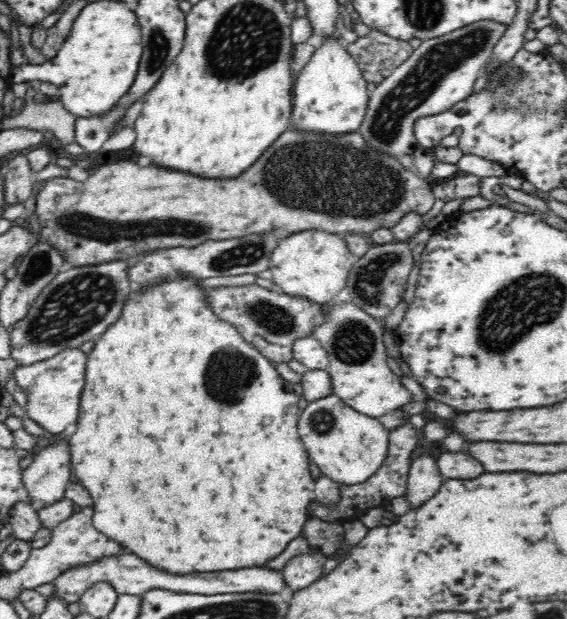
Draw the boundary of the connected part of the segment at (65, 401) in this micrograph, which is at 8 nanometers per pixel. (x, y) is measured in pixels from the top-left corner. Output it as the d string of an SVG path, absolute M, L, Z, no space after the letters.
M64 349L59 355L35 362L28 366L19 366L12 370L17 385L26 394L24 409L26 416L40 424L50 434L60 434L69 424L76 424L79 417L81 393L85 384L87 353L80 349Z

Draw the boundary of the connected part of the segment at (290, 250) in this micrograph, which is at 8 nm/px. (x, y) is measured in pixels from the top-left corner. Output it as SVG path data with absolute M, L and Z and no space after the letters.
M299 230L280 240L272 251L269 269L273 282L280 291L296 297L306 297L314 303L324 305L335 302L340 291L347 286L348 277L356 258L348 252L346 242L324 230Z

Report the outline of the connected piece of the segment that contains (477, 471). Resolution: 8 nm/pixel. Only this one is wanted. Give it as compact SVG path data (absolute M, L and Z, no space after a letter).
M442 452L438 456L438 469L446 480L473 480L484 474L480 462L468 454Z

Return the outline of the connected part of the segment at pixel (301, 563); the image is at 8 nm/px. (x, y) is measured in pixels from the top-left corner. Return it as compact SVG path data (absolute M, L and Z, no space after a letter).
M313 549L310 554L303 554L291 558L281 570L284 585L292 591L298 592L322 578L322 572L326 562L326 556L320 551Z

